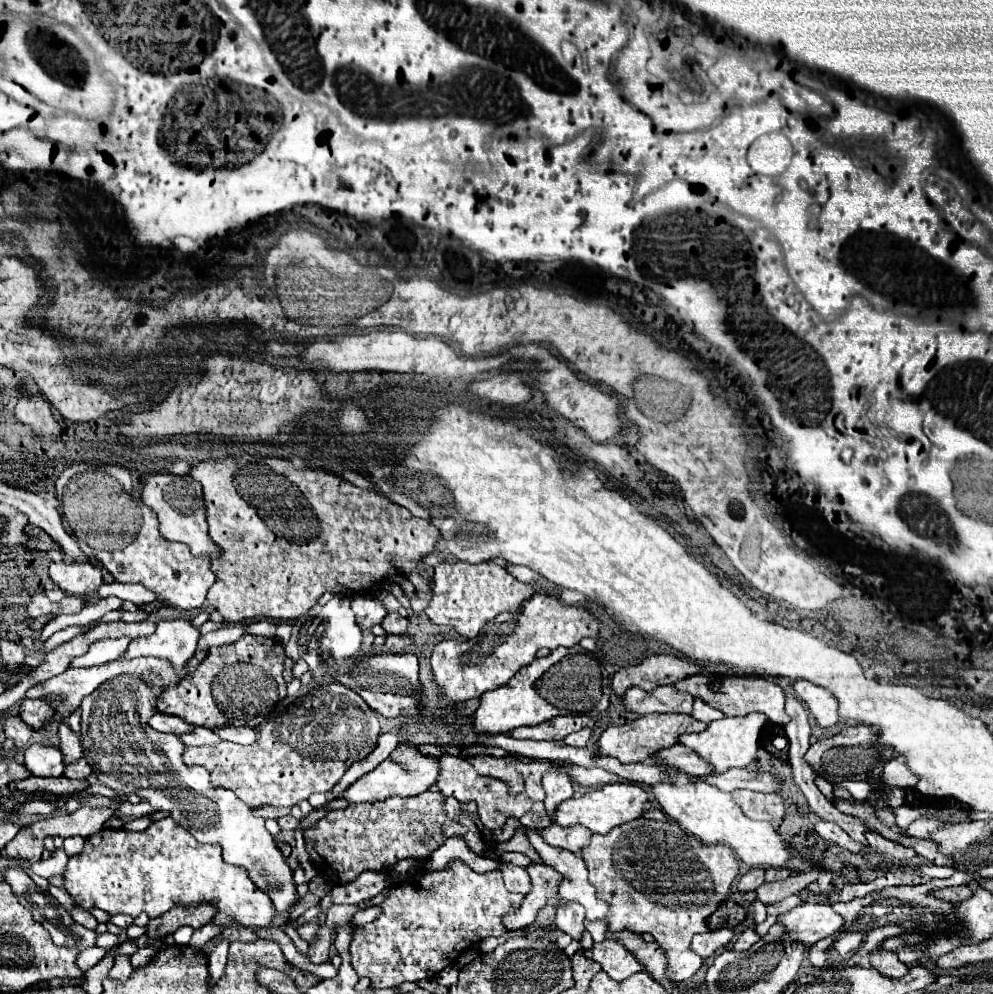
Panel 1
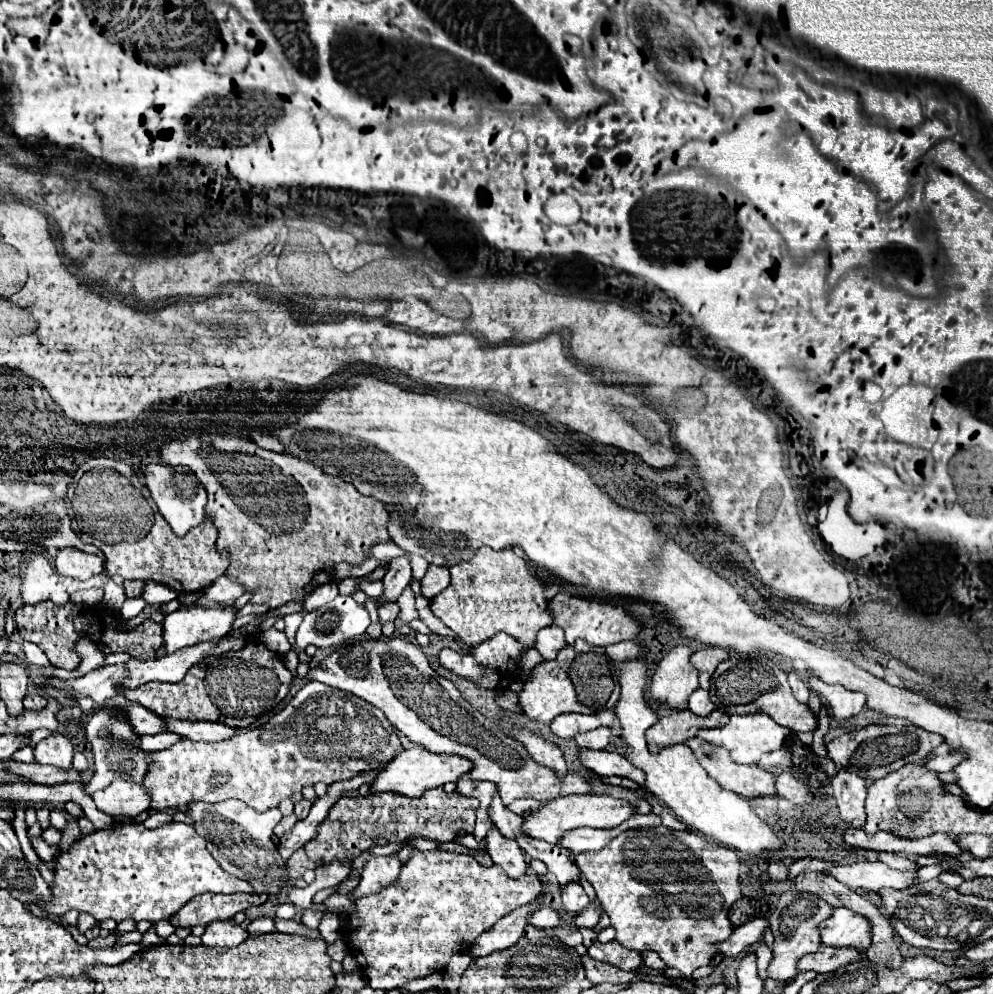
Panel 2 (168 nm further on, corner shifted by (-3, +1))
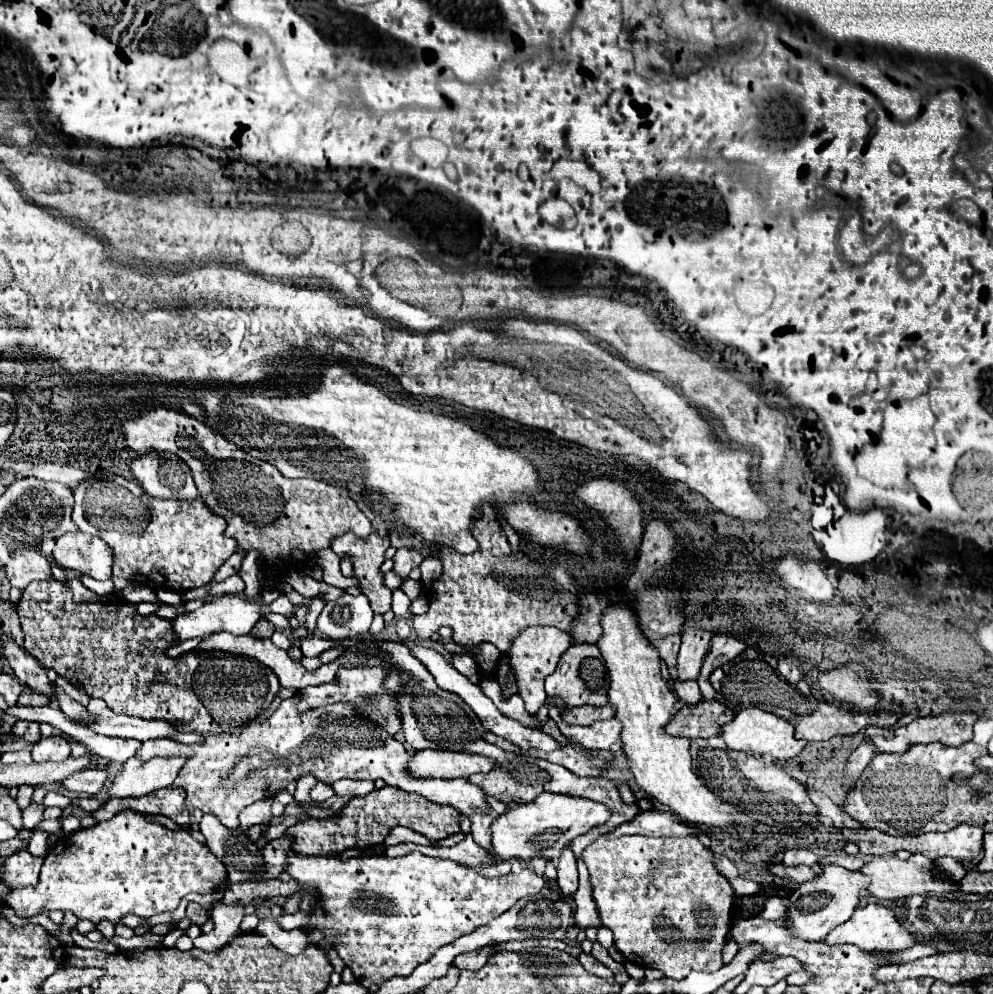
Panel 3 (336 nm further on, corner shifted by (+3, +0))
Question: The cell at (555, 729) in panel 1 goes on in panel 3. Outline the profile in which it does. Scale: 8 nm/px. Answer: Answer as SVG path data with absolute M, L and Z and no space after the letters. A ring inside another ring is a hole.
M582 705L582 707L574 707L562 713L562 719L568 725L592 725L594 721L600 719L612 719L614 717L614 707L604 705L604 707L590 707L590 705Z

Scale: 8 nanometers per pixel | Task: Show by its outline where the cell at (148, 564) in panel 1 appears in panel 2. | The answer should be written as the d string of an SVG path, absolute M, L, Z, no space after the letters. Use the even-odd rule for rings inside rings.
M156 510L156 522L152 524L152 534L146 534L138 542L120 542L118 546L100 546L106 556L110 576L120 576L124 580L154 580L170 586L176 592L196 592L210 586L228 568L228 556L218 554L214 548L216 528L210 520L204 520L198 528L186 536L174 536L170 524Z

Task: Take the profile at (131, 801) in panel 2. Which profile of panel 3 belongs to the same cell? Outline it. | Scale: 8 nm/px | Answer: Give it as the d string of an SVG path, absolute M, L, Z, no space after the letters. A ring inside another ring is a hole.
M136 757L124 763L124 771L120 771L108 783L110 797L142 797L160 787L170 787L182 769L182 757L154 757L150 761L140 761Z

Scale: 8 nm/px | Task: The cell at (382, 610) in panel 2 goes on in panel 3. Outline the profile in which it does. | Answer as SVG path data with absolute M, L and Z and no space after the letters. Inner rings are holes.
M372 531L368 537L346 533L334 539L334 543L330 543L330 549L338 557L352 555L358 589L370 599L374 613L386 613L390 609L392 591L384 585L384 573L380 571L388 547L390 547L390 539L380 537L376 531Z

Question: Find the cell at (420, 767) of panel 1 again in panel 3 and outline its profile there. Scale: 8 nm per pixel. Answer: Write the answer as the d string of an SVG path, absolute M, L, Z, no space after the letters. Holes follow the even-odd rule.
M424 749L410 759L410 773L414 777L438 777L456 779L470 777L474 773L488 773L494 769L494 759L466 753L466 751L438 751Z

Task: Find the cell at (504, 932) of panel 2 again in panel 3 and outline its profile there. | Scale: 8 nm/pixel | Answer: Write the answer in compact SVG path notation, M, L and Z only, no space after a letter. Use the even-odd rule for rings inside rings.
M482 947L474 953L464 953L464 955L458 955L454 959L454 967L458 969L468 969L468 971L478 971L486 965L486 961L490 959L490 953L492 953L492 947Z

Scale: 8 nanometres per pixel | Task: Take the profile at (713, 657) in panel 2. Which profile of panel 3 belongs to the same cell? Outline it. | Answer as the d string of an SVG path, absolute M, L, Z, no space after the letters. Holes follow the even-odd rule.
M718 633L718 635L712 639L712 649L710 649L708 657L704 659L704 665L702 665L702 671L700 671L700 677L698 677L698 685L700 685L702 697L704 697L706 701L714 699L714 695L716 695L714 687L712 687L710 681L708 681L710 673L712 673L714 669L722 667L724 663L732 661L734 657L742 655L746 647L748 647L748 645L746 645L742 639L736 639L736 637L730 635L730 633Z

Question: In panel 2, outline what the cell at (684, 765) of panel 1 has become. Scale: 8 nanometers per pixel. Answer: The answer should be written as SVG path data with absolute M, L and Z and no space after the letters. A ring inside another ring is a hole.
M690 738L686 746L694 752L698 758L700 766L708 772L710 778L714 778L724 790L736 792L744 798L754 798L754 796L766 796L766 794L776 794L774 790L774 776L766 772L764 768L752 764L736 764L728 750L708 744L700 738Z

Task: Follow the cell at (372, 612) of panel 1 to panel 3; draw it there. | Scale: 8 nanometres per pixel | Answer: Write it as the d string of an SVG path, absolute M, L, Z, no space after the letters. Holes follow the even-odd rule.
M398 549L394 555L394 571L400 577L408 577L412 569L416 569L422 563L424 555L418 549Z

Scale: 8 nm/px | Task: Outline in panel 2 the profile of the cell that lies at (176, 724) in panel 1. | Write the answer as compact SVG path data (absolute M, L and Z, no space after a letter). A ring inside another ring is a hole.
M122 694L114 696L114 706L128 714L128 722L134 726L134 730L138 734L160 734L160 732L166 732L164 718L160 718L158 714L150 712L148 708L144 708L140 704L128 702L128 698L124 698Z

